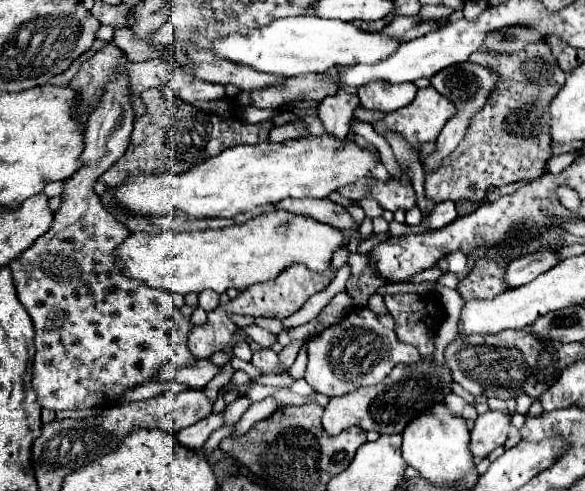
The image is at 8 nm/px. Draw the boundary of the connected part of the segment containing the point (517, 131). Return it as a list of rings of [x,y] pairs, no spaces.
[[[546,41],[530,43],[526,49],[518,53],[492,53],[486,49],[478,49],[470,55],[470,63],[478,63],[482,67],[490,67],[492,71],[498,71],[502,75],[502,83],[494,89],[494,95],[486,101],[486,107],[470,119],[470,127],[462,139],[462,143],[442,161],[442,167],[434,173],[426,173],[426,195],[440,203],[440,201],[482,201],[486,191],[490,187],[508,185],[514,181],[532,181],[546,173],[546,163],[550,159],[550,99],[560,91],[560,87],[566,81],[566,73],[558,67],[558,61],[554,59],[550,45]]]

